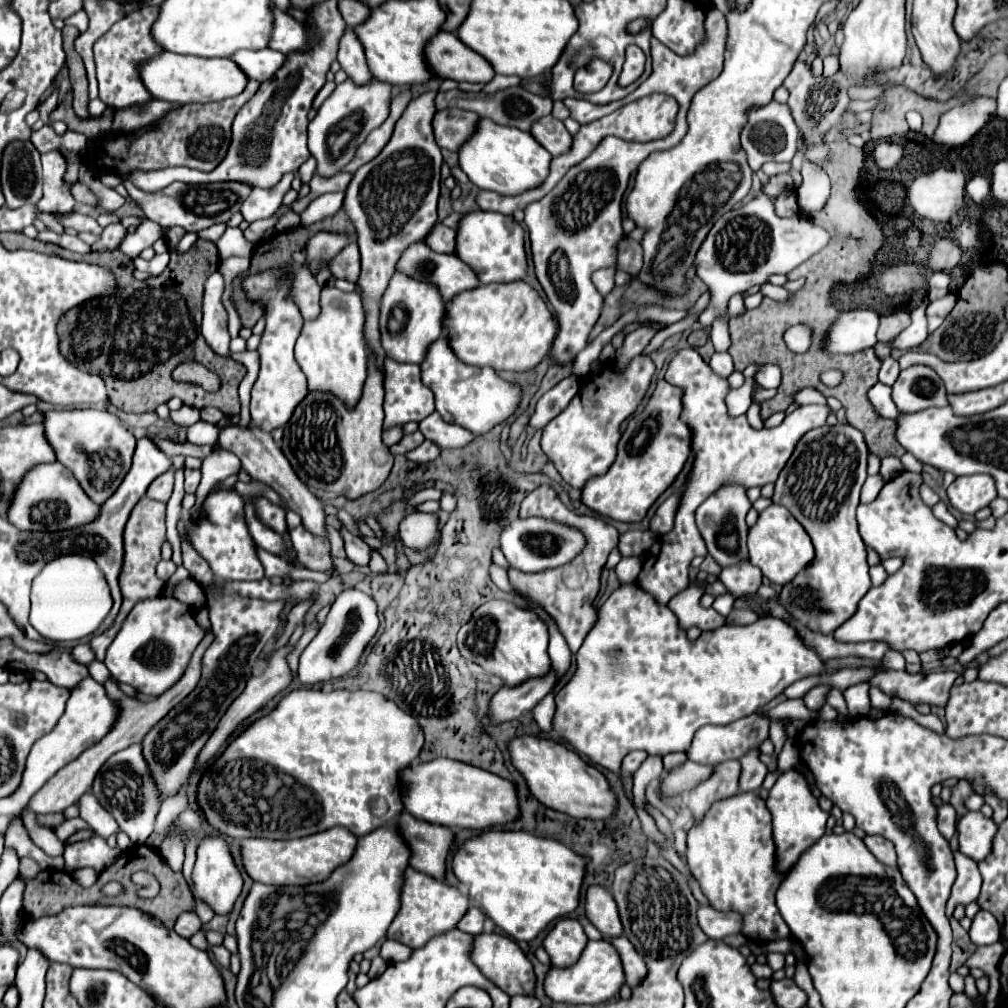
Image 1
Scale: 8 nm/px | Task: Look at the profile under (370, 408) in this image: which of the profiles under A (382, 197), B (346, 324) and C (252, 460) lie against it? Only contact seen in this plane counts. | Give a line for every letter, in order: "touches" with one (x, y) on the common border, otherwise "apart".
A: touches (376, 360)
B: touches (338, 396)
C: touches (295, 471)

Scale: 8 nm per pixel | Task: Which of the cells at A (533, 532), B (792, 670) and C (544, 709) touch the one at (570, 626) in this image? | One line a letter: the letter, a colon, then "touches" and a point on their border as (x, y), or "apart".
A: touches (560, 525)
B: touches (587, 631)
C: apart

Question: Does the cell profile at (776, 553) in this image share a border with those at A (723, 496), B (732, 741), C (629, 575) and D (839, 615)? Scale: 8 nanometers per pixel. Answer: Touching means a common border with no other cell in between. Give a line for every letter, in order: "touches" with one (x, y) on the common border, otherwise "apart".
A: touches (747, 545)
B: apart
C: apart
D: touches (805, 532)

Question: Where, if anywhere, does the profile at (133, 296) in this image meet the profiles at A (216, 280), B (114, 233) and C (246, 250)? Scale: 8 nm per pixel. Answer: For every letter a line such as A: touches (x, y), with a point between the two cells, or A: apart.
A: touches (202, 317)
B: touches (103, 251)
C: touches (217, 250)

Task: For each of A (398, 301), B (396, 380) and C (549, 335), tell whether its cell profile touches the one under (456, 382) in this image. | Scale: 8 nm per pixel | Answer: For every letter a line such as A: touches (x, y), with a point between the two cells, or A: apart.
A: touches (427, 347)
B: touches (426, 386)
C: touches (465, 362)

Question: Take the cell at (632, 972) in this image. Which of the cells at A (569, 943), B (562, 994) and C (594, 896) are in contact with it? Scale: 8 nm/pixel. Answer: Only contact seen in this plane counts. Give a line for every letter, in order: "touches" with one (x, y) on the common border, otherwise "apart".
A: apart
B: touches (619, 958)
C: touches (615, 937)

